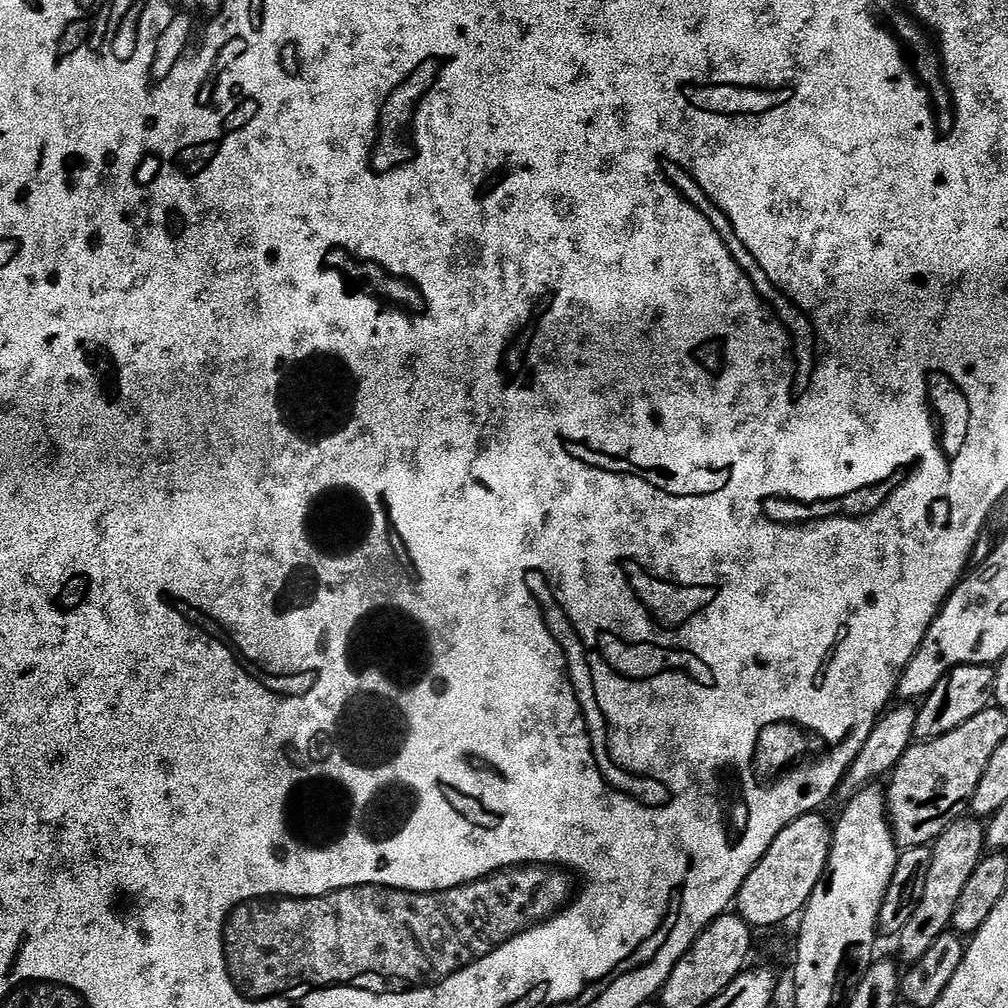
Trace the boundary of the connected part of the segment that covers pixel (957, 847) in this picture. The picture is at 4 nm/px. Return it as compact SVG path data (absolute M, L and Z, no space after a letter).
M961 818L951 826L931 845L930 874L926 874L926 890L922 890L922 902L918 902L918 910L910 917L910 922L900 932L900 956L905 965L911 966L934 946L934 941L949 931L954 918L954 906L958 906L958 897L962 894L970 874L986 855L984 843L985 825L976 818Z

